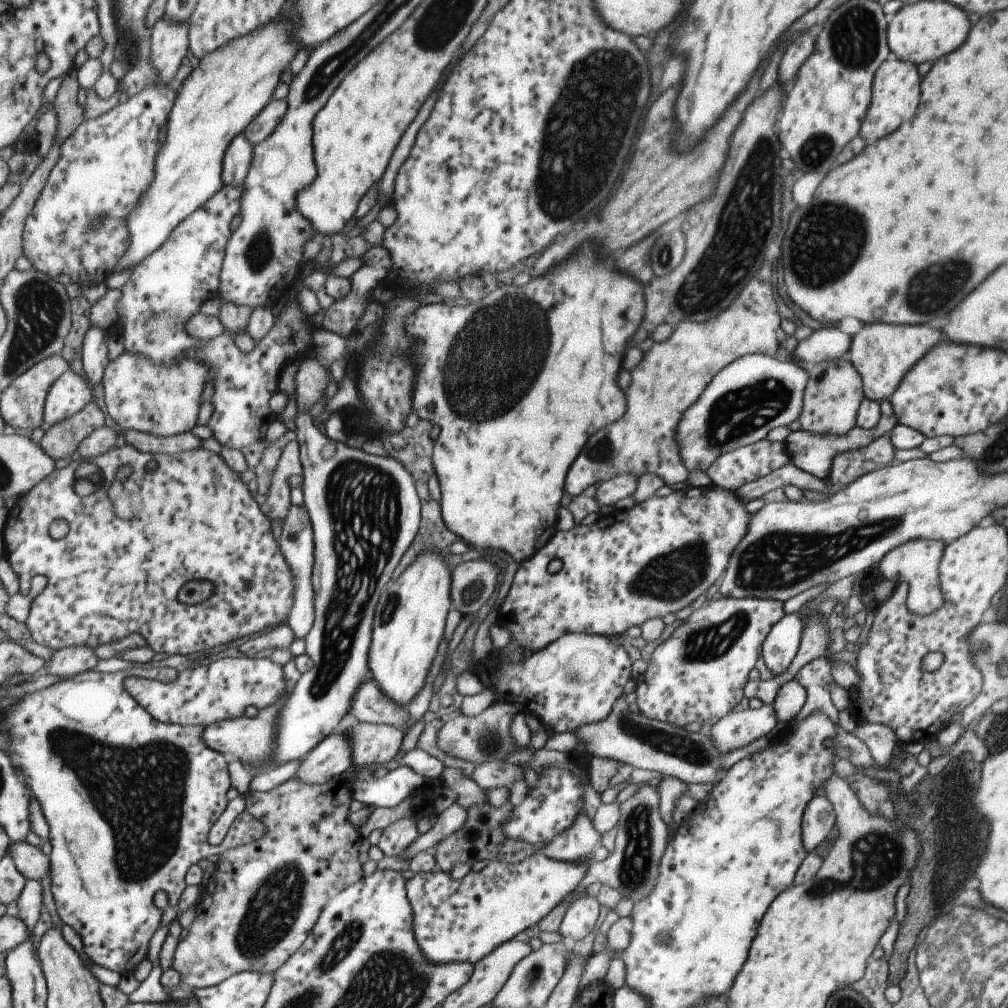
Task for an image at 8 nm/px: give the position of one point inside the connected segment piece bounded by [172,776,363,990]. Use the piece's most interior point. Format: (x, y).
(263, 899)

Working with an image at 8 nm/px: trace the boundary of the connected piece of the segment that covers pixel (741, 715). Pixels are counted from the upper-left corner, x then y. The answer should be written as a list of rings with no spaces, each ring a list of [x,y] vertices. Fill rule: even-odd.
[[[773,704],[757,709],[730,711],[711,726],[710,740],[722,756],[760,740],[778,724]]]

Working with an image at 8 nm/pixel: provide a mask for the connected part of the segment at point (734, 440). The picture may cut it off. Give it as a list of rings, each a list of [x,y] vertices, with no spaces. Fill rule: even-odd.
[[[760,353],[749,354],[728,366],[725,366],[702,391],[699,399],[682,413],[678,421],[677,443],[679,455],[687,471],[707,472],[707,468],[724,453],[733,451],[738,447],[751,445],[766,439],[768,432],[778,426],[788,426],[801,415],[803,398],[809,376],[800,365],[794,361],[776,360],[776,358]]]

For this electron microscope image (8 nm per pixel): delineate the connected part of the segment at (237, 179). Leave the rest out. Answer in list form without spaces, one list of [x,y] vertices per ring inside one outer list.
[[[236,135],[226,149],[223,165],[222,180],[229,187],[240,187],[248,174],[253,159],[253,146],[245,135]]]

